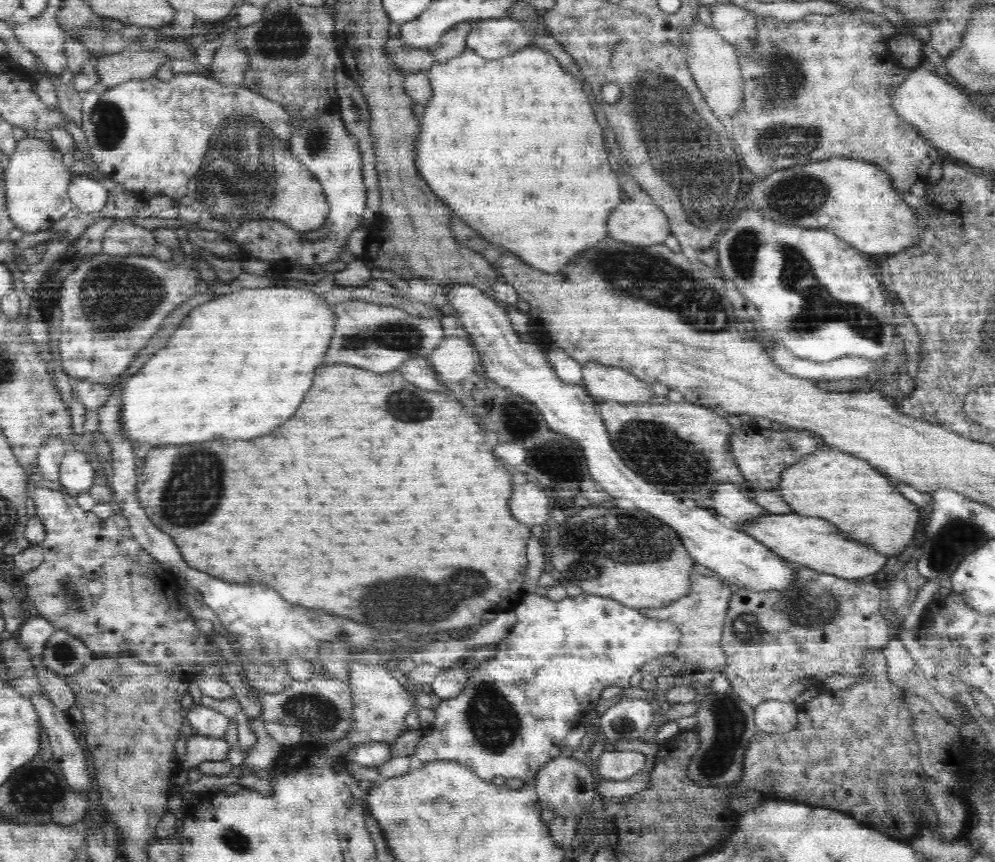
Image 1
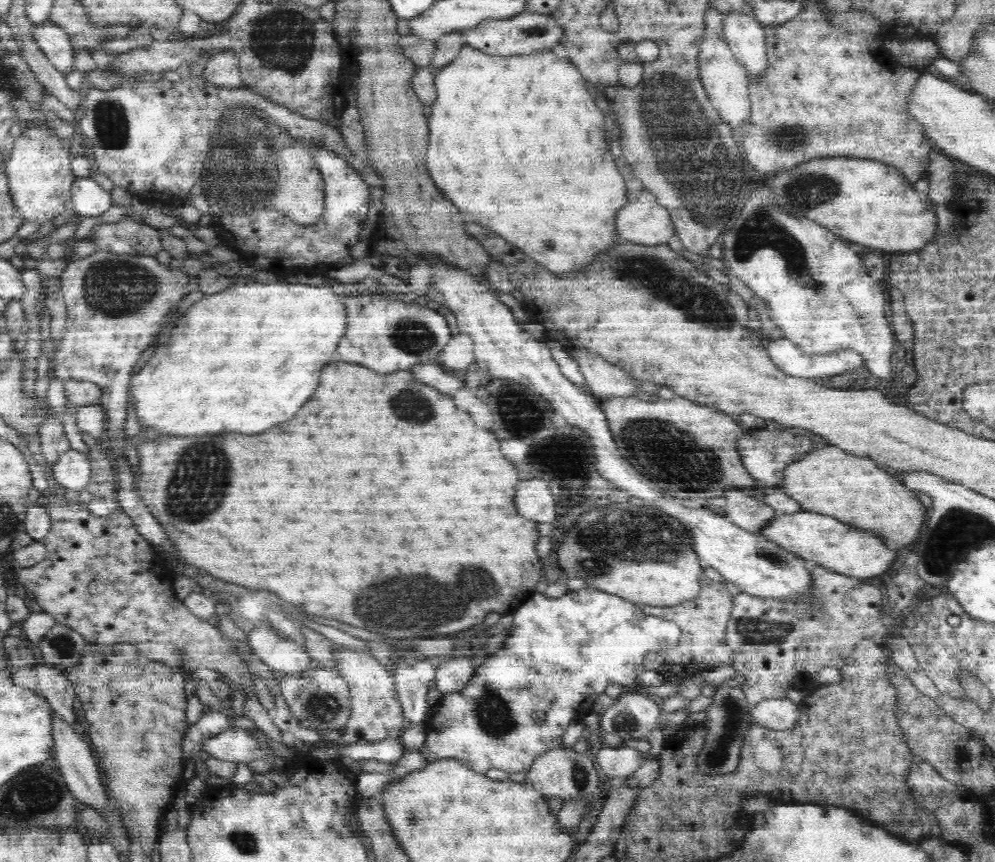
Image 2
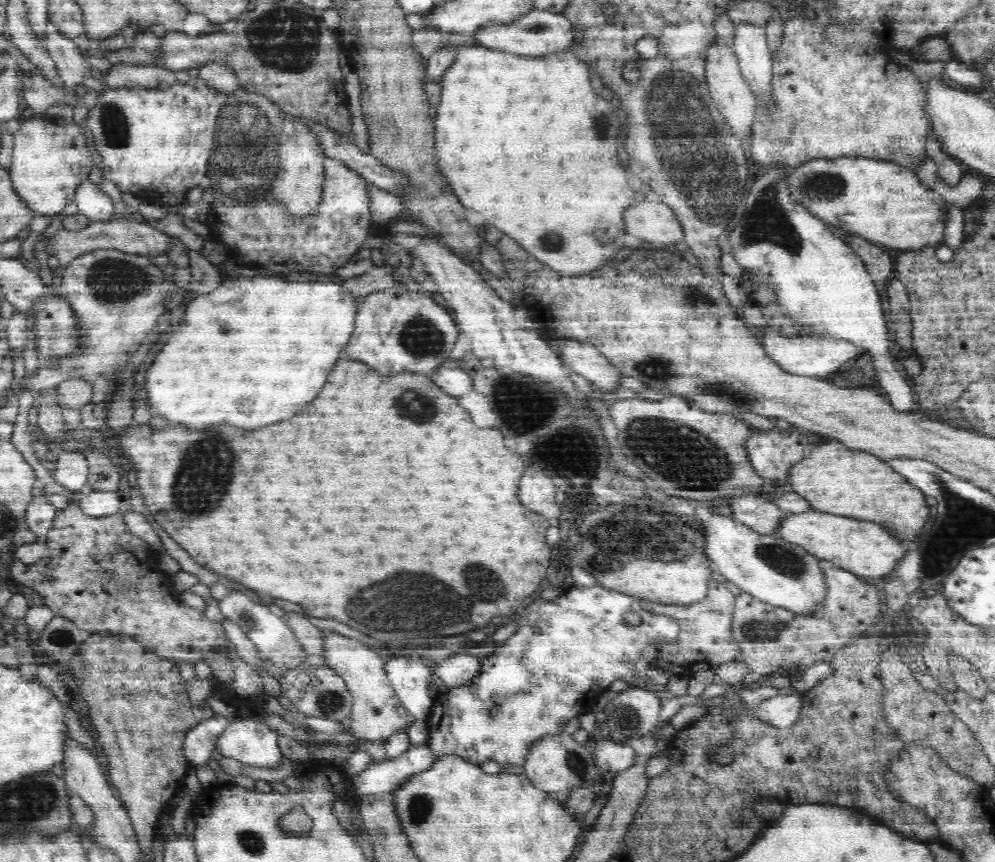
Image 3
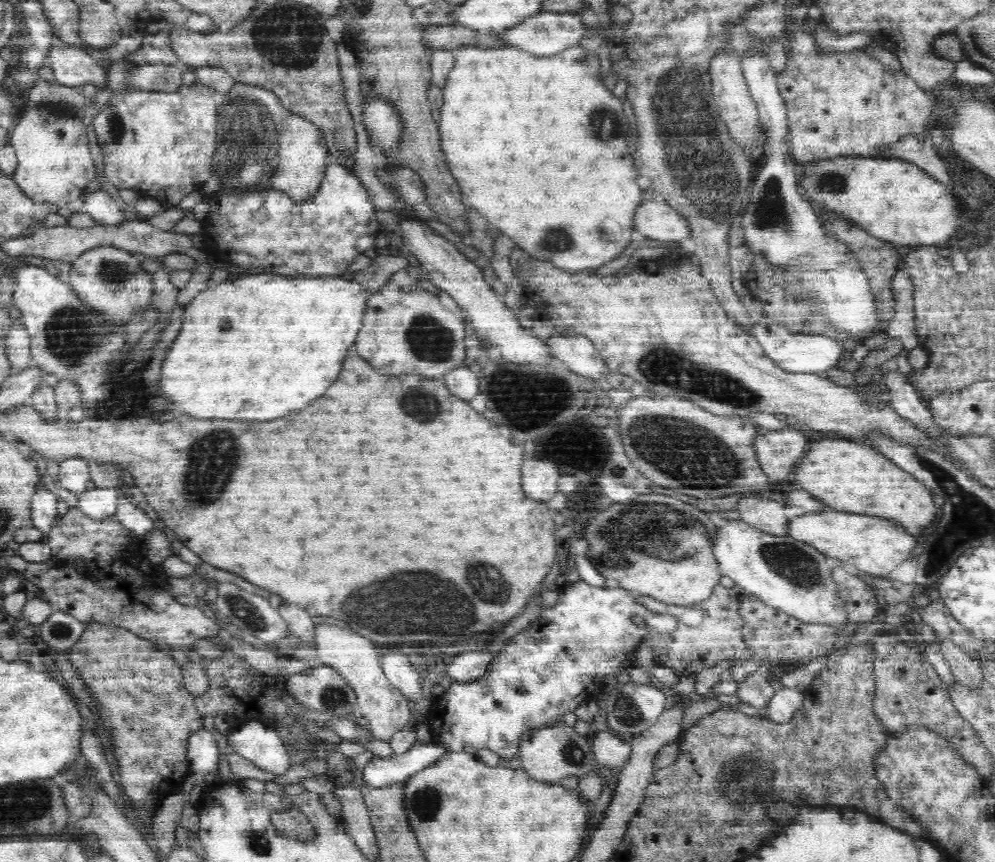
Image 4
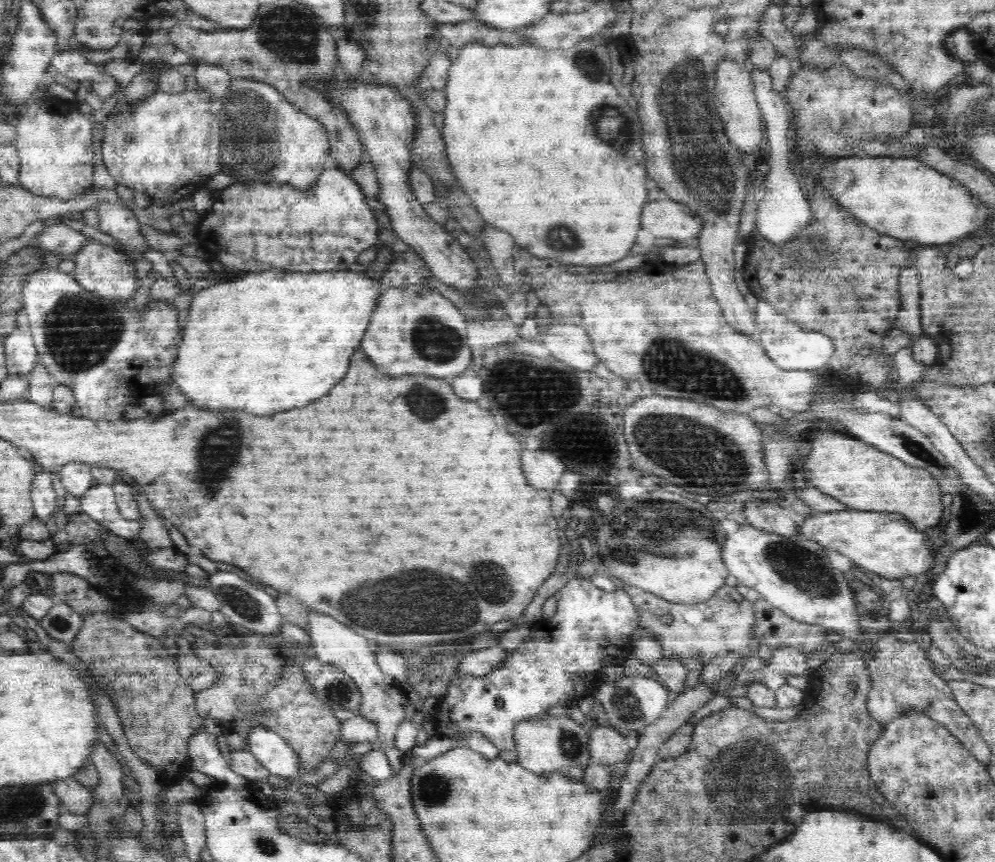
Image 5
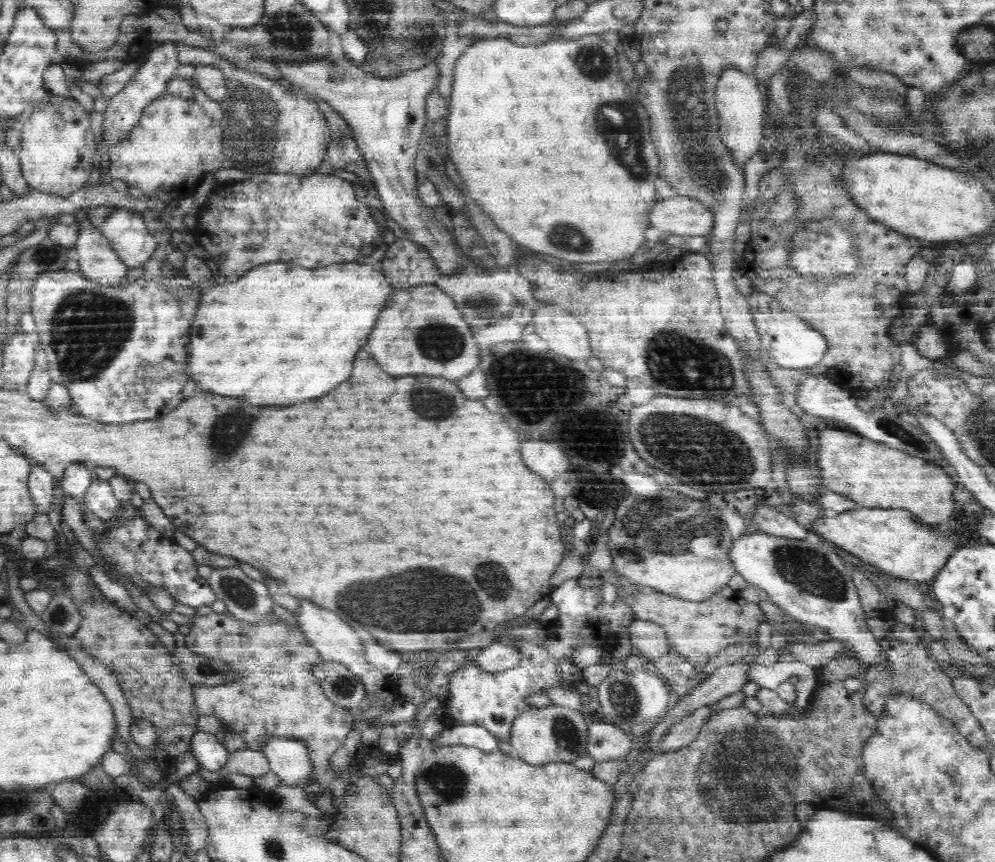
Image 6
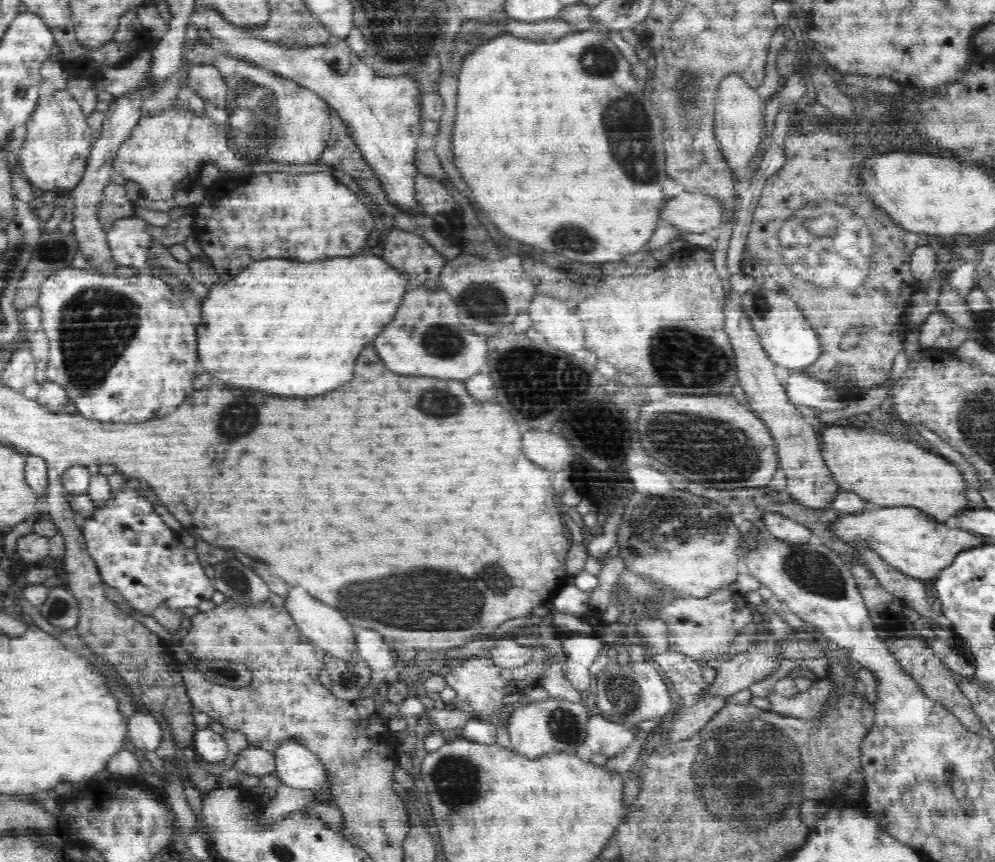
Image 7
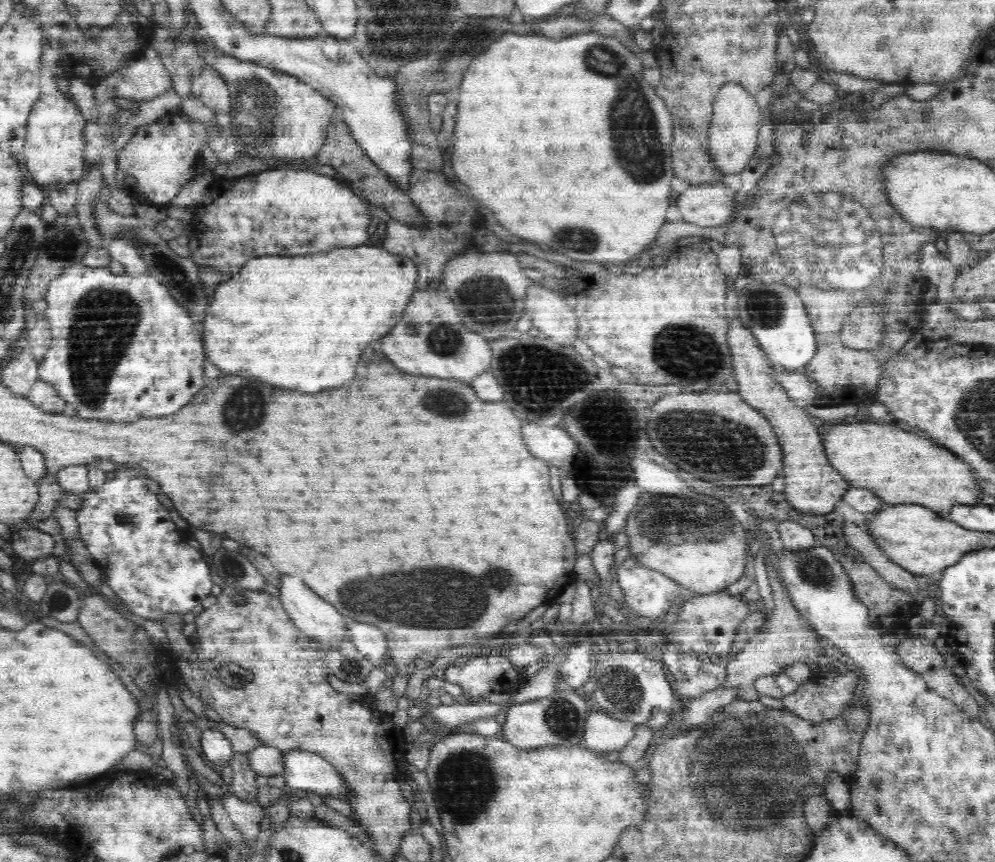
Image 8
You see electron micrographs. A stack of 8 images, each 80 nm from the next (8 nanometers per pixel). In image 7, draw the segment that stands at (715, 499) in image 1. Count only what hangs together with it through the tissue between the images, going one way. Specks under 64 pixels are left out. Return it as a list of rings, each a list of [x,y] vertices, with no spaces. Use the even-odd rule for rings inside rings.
[[[765,513],[761,517],[766,526],[766,535],[770,538],[792,544],[805,543],[810,540],[810,530],[794,520],[779,513]]]

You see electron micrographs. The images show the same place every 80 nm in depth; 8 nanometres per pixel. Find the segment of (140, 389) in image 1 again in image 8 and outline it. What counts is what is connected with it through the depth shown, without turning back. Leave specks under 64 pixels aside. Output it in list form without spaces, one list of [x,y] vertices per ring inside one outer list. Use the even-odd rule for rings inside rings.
[[[374,245],[352,250],[340,248],[312,256],[264,256],[246,262],[230,282],[220,282],[209,298],[206,316],[200,323],[204,331],[204,353],[221,374],[240,374],[260,378],[282,390],[316,394],[342,386],[356,376],[362,350],[388,334],[403,317],[404,309],[416,292],[418,266],[407,255],[392,254]]]

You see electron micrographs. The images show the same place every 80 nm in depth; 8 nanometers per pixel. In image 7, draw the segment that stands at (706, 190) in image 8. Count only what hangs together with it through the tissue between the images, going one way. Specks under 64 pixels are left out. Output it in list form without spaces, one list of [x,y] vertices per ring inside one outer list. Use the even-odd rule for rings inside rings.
[[[682,191],[665,201],[659,218],[686,233],[702,234],[723,222],[722,201],[702,191]]]

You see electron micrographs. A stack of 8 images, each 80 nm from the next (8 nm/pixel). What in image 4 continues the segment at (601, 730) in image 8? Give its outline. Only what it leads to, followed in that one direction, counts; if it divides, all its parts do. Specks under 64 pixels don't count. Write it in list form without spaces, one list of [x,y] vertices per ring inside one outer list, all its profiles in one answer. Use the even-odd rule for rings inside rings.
[[[611,730],[592,731],[589,739],[597,767],[622,768],[630,758],[631,743]]]

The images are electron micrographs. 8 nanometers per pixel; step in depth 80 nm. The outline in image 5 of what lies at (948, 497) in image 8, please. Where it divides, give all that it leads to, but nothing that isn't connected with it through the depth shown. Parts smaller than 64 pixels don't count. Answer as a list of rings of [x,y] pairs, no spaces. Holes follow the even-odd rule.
[[[827,430],[828,432],[820,432],[816,436],[816,440],[812,442],[808,459],[804,462],[808,483],[812,484],[812,488],[817,488],[820,492],[840,500],[848,509],[898,511],[900,514],[906,515],[910,523],[922,531],[928,526],[933,527],[938,524],[938,520],[944,514],[944,506],[940,502],[943,484],[940,484],[939,480],[932,479],[932,475],[928,471],[924,471],[923,467],[910,465],[903,459],[896,458],[894,454],[888,454],[887,451],[882,451],[843,430]]]

